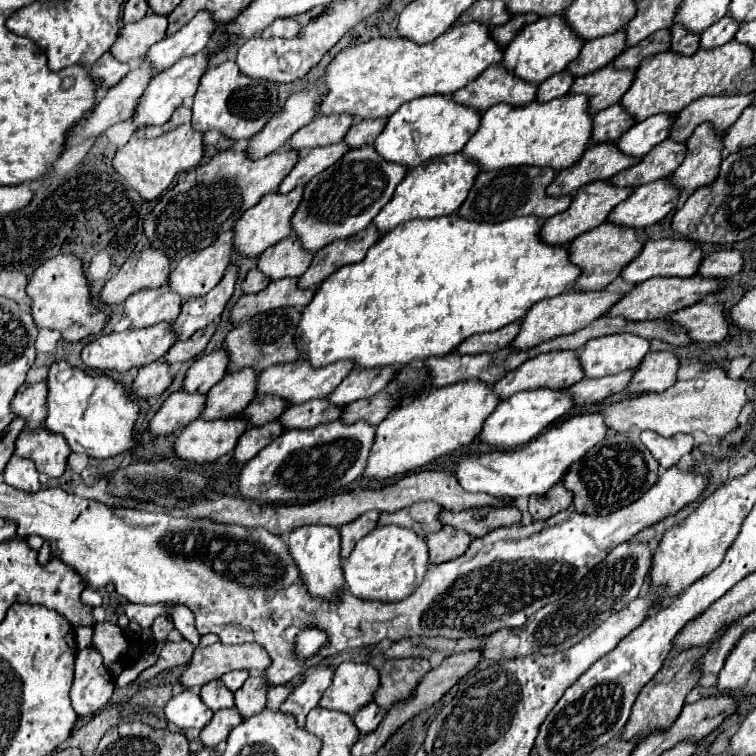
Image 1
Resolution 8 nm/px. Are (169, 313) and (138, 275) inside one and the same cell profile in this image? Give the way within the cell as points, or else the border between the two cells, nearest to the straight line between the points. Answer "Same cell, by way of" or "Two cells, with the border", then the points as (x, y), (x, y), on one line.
Two cells, with the border (123, 304), (129, 297), (132, 297), (132, 294), (140, 293), (142, 290), (155, 290), (167, 283)

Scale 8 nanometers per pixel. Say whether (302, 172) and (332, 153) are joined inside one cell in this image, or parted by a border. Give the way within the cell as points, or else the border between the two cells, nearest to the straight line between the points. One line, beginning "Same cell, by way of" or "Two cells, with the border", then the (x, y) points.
Same cell, by way of (315, 159)

